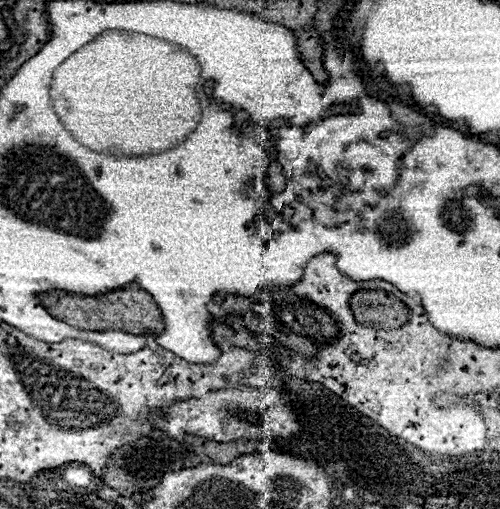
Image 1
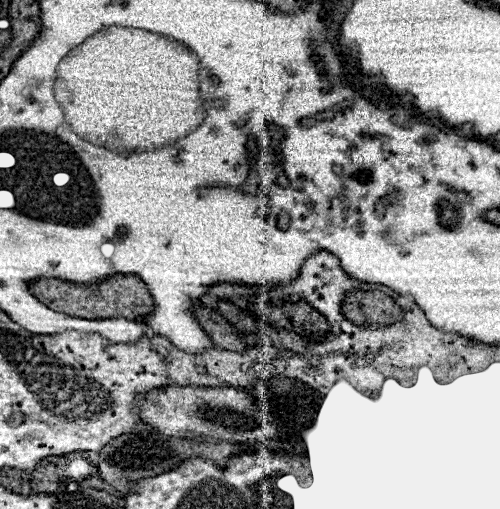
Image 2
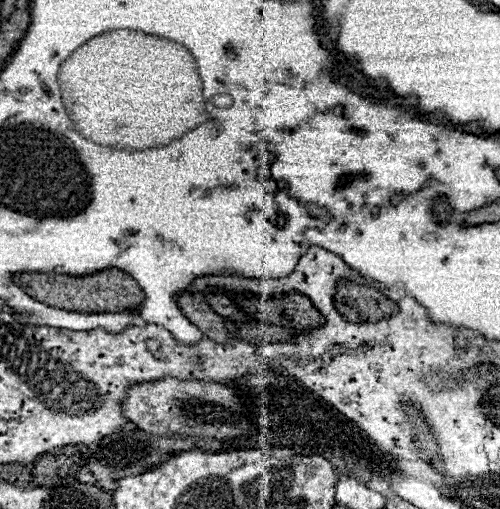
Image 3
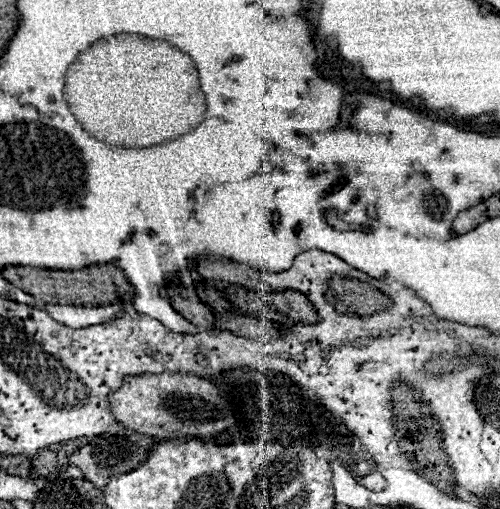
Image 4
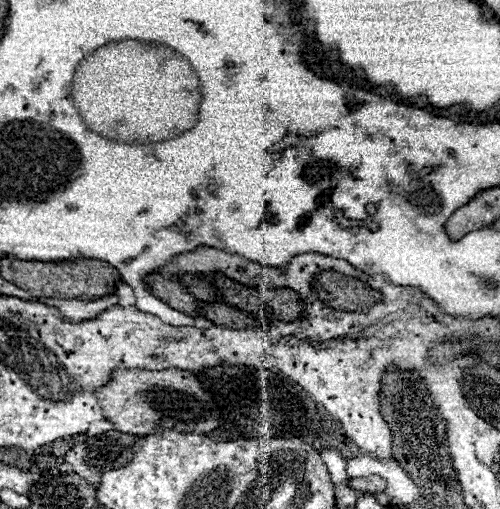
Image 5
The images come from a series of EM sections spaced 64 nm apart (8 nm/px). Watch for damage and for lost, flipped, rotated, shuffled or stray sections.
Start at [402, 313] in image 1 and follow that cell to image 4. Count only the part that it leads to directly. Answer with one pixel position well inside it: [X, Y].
[348, 297]

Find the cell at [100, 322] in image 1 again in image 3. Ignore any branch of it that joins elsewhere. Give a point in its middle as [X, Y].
[112, 290]

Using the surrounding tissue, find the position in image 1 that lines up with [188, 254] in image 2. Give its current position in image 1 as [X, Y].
[186, 259]

